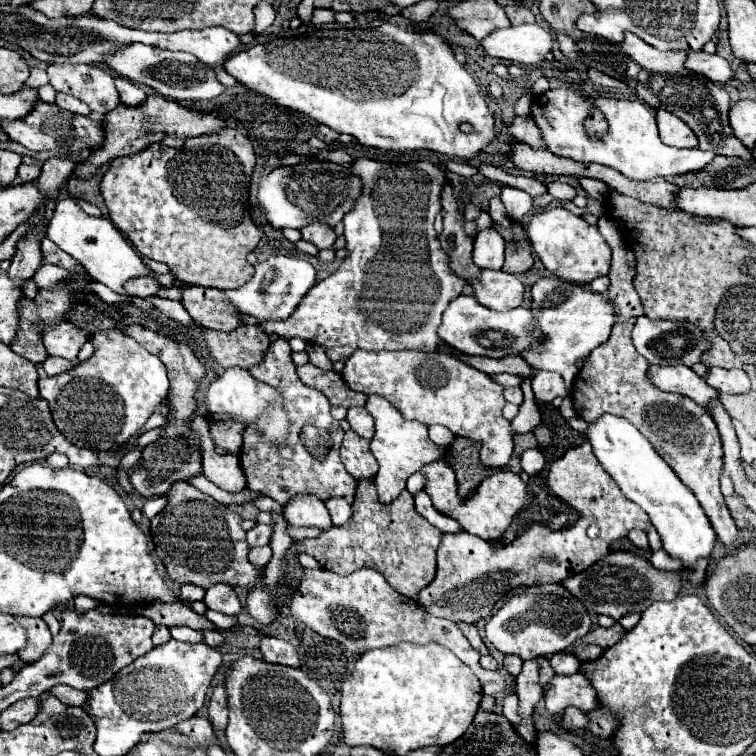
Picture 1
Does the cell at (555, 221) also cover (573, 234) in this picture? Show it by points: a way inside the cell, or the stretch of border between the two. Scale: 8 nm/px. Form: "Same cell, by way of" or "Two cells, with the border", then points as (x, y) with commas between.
Same cell, by way of (569, 226)

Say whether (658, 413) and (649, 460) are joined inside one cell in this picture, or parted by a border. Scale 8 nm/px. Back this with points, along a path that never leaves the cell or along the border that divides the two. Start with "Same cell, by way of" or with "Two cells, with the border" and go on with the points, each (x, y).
Two cells, with the border (589, 424), (596, 423), (606, 414), (627, 419), (669, 464), (675, 475), (693, 491), (707, 516)

